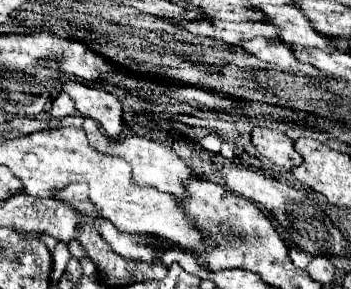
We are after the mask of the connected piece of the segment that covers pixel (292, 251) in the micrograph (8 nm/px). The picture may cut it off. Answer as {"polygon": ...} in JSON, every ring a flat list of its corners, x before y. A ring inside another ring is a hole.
{"polygon":[[288,245,288,255,290,255,290,259,292,259,292,263,294,263,296,267,305,269,306,265,308,265,308,261,310,261,310,257,308,257,306,253,298,251,298,249,292,247,292,245]]}

